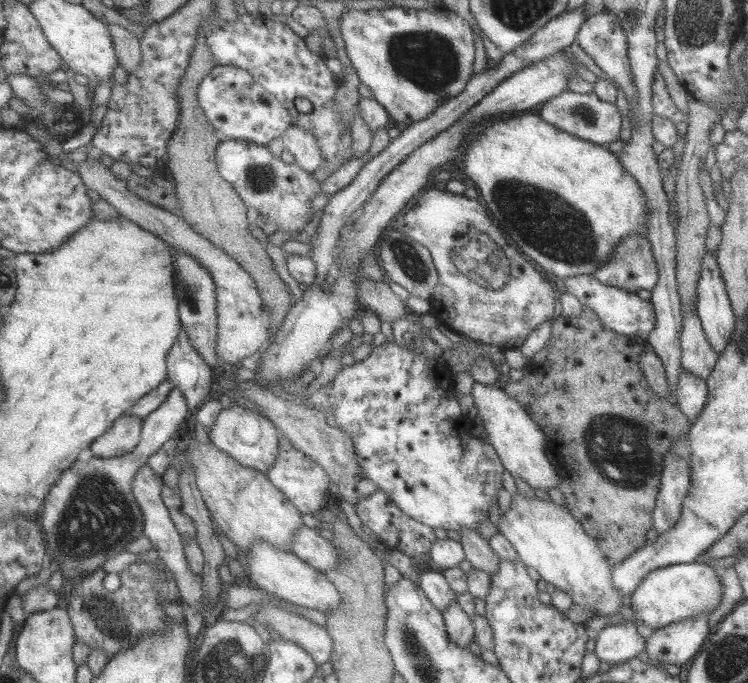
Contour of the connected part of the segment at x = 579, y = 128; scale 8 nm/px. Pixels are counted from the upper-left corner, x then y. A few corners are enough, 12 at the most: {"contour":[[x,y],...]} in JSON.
{"contour":[[565,90],[537,107],[553,127],[606,146],[618,140],[615,104]]}

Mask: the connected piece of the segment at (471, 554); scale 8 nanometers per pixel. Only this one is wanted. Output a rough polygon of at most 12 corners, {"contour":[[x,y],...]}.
{"contour":[[461,527],[464,558],[491,576],[500,558],[475,529]]}

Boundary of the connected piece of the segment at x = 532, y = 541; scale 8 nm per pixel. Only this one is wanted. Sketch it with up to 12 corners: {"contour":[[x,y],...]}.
{"contour":[[515,493],[499,532],[592,617],[619,612],[597,542],[565,506]]}

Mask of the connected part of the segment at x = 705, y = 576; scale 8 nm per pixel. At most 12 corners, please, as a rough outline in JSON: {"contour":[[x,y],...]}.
{"contour":[[672,564],[630,594],[637,624],[713,611],[722,598],[715,564]]}

